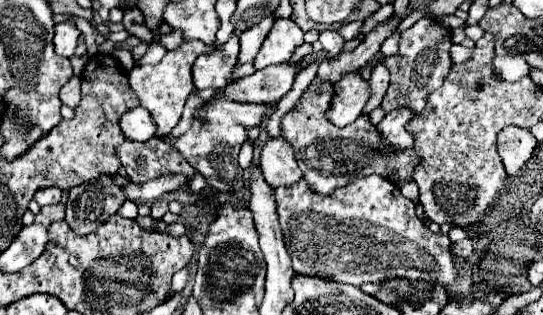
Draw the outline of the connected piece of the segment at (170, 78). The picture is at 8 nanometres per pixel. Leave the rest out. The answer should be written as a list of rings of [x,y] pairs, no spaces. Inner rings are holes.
[[[183,41],[177,49],[167,51],[165,57],[157,65],[143,65],[143,67],[133,67],[131,71],[127,71],[129,87],[137,93],[141,107],[145,107],[151,113],[151,119],[157,125],[157,137],[167,135],[179,123],[183,105],[189,93],[195,89],[193,79],[191,79],[193,61],[201,53],[211,53],[211,51],[213,51],[213,45],[205,45],[201,41]]]

